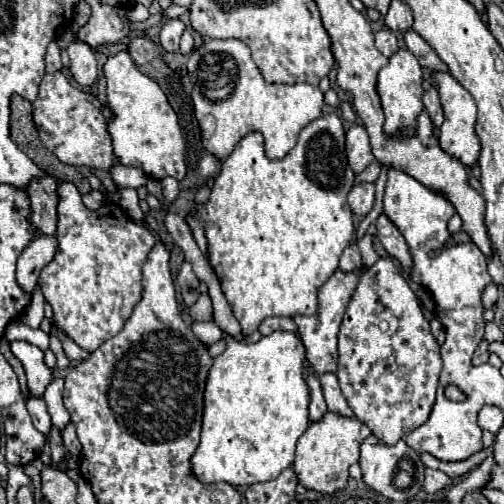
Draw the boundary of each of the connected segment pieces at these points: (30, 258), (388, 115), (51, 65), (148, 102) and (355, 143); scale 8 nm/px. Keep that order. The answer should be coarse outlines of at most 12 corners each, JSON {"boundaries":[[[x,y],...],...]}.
{"boundaries":[[[35,236],[17,260],[17,282],[33,292],[57,254],[55,236]],[[409,50],[381,68],[385,132],[413,130],[423,110],[421,70]],[[55,42],[47,46],[45,66],[47,72],[61,70],[59,46]],[[127,52],[103,66],[119,164],[183,180],[165,92]],[[365,128],[347,130],[347,160],[361,174],[375,160]]]}

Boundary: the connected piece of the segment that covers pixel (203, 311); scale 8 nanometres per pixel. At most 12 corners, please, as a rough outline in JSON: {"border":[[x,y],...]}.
{"border":[[207,294],[191,306],[193,320],[211,320],[213,304]]}

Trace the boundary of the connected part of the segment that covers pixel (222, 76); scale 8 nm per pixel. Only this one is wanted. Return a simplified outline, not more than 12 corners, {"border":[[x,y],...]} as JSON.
{"border":[[241,40],[187,58],[201,144],[261,132],[283,156],[323,112],[313,84],[267,84]]}

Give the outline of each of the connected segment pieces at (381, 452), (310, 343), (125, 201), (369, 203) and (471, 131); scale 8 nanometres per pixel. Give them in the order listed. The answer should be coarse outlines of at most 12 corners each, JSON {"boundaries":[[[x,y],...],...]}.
{"boundaries":[[[405,440],[361,444],[363,482],[389,500],[423,488],[425,464]],[[335,272],[317,316],[295,316],[317,374],[337,370],[337,332],[357,272]],[[121,188],[119,206],[133,220],[143,220],[137,192]],[[355,184],[347,198],[353,214],[369,214],[375,184]],[[433,72],[445,122],[439,146],[479,158],[475,100],[449,72]]]}

